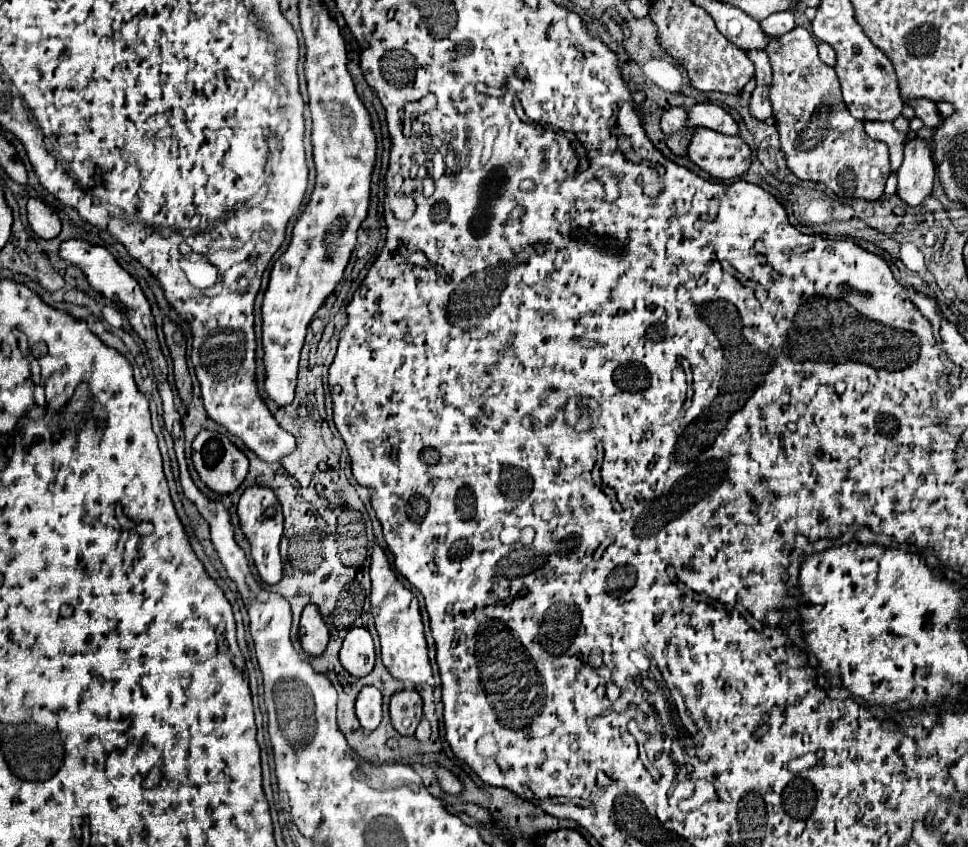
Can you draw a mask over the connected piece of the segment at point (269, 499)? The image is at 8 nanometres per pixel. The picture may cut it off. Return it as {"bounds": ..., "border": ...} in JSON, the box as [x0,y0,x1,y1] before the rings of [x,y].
{"bounds":[237,486,283,584],"border":[[[251,486],[241,494],[241,500],[237,504],[237,516],[241,524],[241,532],[247,538],[251,546],[251,558],[255,562],[255,568],[259,572],[259,578],[265,584],[277,584],[281,580],[281,558],[279,558],[279,540],[283,532],[283,514],[281,504],[275,498],[273,490]]]}

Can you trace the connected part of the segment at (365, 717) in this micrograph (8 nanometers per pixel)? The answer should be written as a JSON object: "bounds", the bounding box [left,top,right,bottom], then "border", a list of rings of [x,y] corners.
{"bounds":[355,686,381,732],"border":[[[365,686],[355,700],[355,714],[363,730],[371,732],[381,722],[381,692],[373,686]]]}

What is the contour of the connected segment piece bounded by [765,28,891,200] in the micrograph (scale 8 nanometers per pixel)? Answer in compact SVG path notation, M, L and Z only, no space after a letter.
M793 28L791 32L787 32L779 38L769 36L767 46L765 46L765 54L769 56L769 62L773 68L773 82L771 82L769 100L773 104L773 116L775 116L777 128L779 128L779 136L781 136L779 140L781 140L781 148L785 152L785 156L787 156L789 170L799 180L823 182L839 198L877 200L883 194L885 182L891 174L887 146L883 142L871 140L863 130L863 122L855 120L849 114L849 110L845 108L837 72L819 60L817 42L815 42L813 34L805 28Z

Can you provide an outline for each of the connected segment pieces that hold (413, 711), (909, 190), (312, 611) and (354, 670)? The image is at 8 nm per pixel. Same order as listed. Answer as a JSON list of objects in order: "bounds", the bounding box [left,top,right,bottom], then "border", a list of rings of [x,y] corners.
[{"bounds":[391,688,423,736],"border":[[[415,688],[399,690],[391,698],[391,722],[401,736],[413,736],[423,718],[423,700]]]},{"bounds":[897,136,935,206],"border":[[[915,136],[905,144],[905,158],[897,172],[897,178],[899,178],[897,194],[909,206],[919,206],[923,198],[931,192],[935,166],[929,154],[929,146],[923,138]]]},{"bounds":[299,604,329,656],"border":[[[313,604],[305,606],[301,614],[299,638],[301,638],[301,648],[311,656],[321,656],[329,644],[327,624],[323,622],[319,610]]]},{"bounds":[339,628,375,678],"border":[[[351,628],[343,640],[339,660],[353,678],[363,678],[373,670],[375,648],[367,628]]]}]

